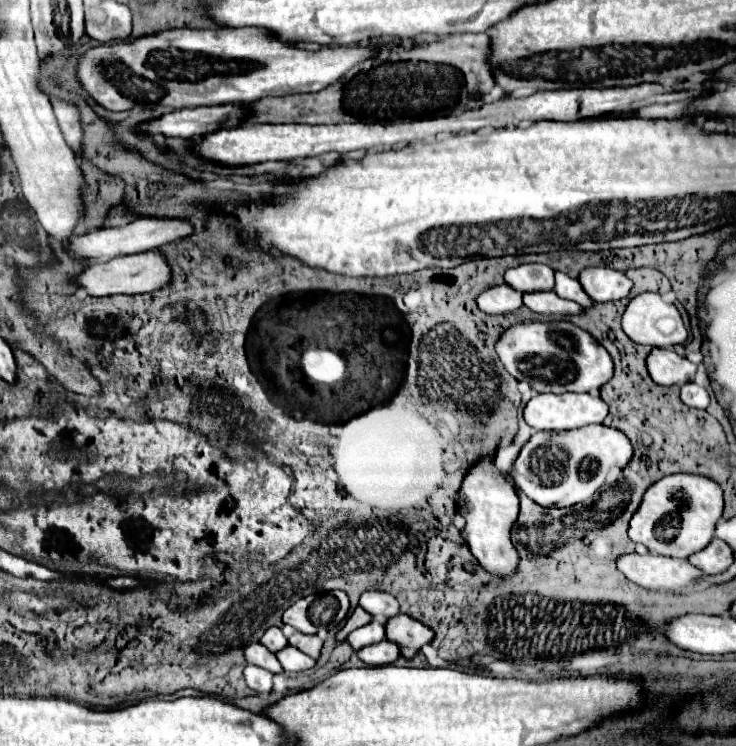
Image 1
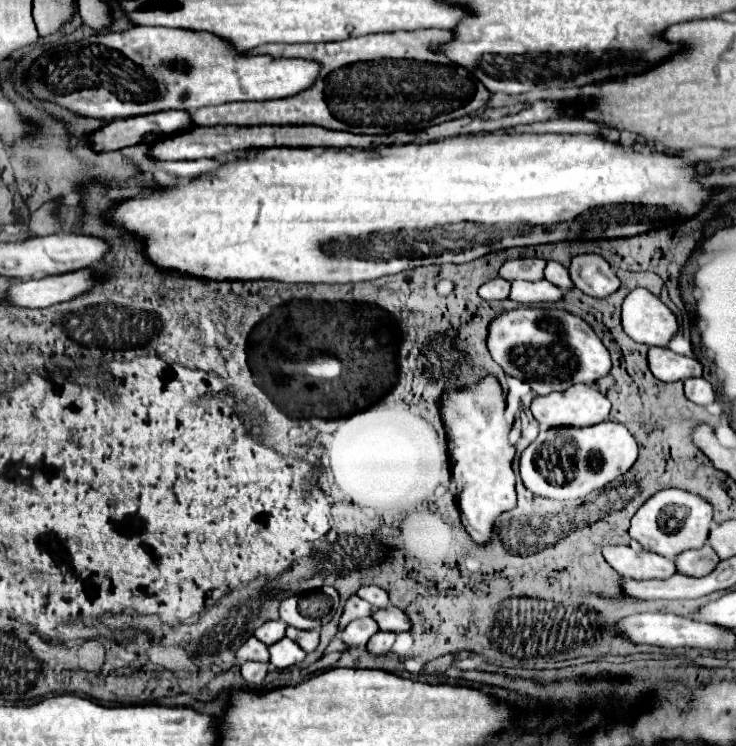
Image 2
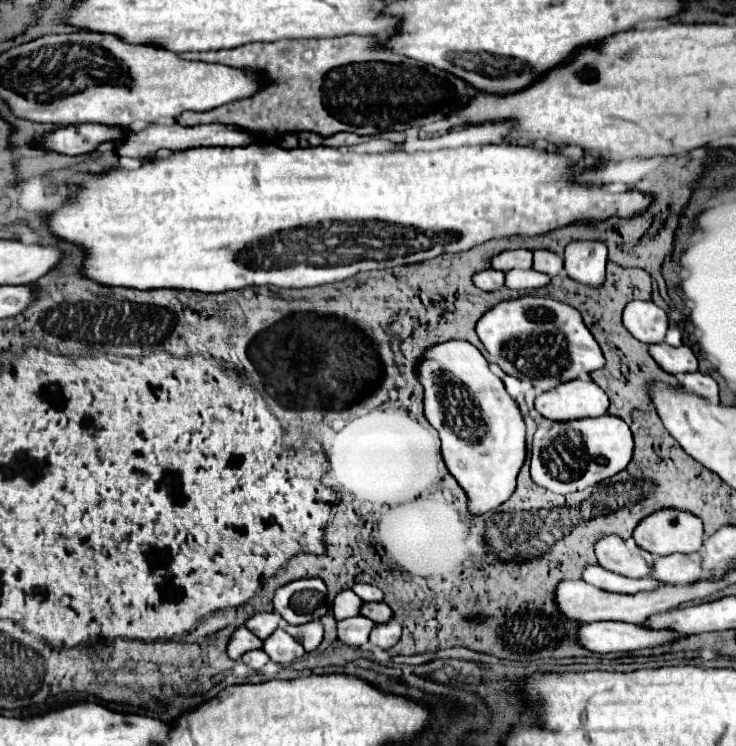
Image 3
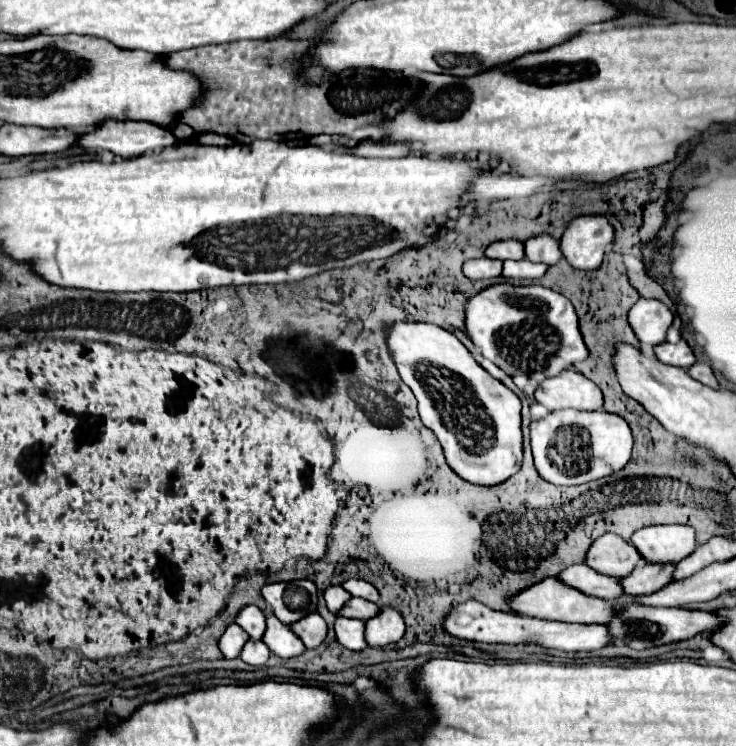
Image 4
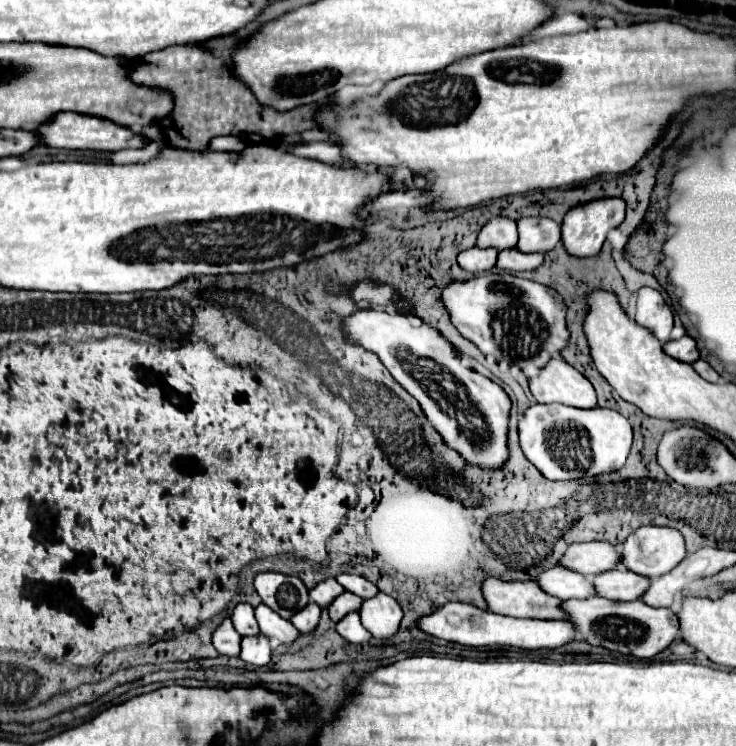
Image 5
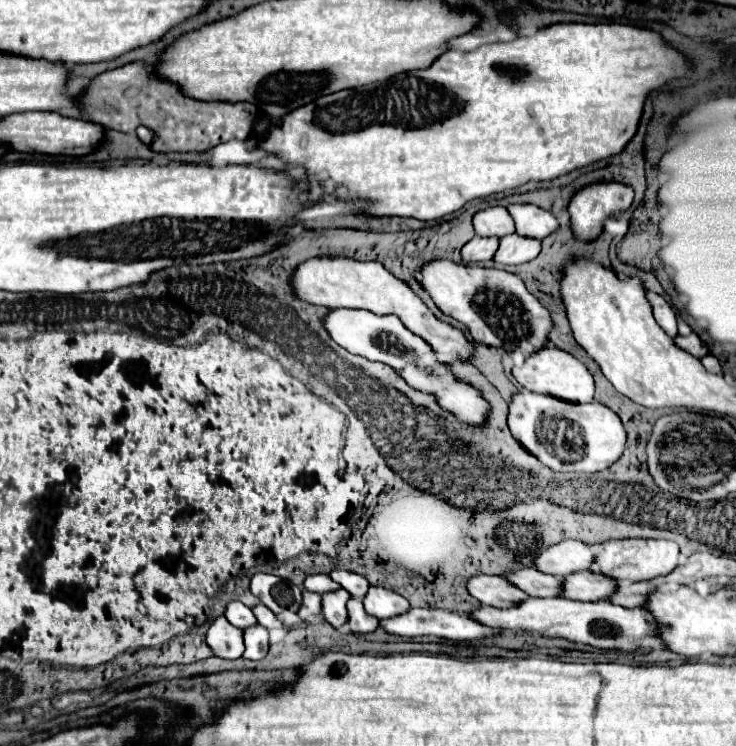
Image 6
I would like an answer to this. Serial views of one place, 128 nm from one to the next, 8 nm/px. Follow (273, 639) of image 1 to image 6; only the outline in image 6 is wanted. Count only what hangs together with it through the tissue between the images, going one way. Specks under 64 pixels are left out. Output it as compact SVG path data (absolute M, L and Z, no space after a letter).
M230 602L230 604L226 606L224 616L226 616L236 628L242 628L242 630L248 628L248 626L252 626L252 624L256 624L256 618L254 618L252 610L250 610L248 606L244 606L242 602Z

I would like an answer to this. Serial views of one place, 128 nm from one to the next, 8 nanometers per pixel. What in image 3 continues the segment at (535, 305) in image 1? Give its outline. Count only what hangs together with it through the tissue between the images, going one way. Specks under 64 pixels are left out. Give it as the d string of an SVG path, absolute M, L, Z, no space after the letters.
M514 268L506 274L506 286L508 288L514 288L514 290L528 290L528 288L542 288L546 286L550 280L548 274L542 274L542 272L536 272L534 268L530 270L520 270L520 268Z

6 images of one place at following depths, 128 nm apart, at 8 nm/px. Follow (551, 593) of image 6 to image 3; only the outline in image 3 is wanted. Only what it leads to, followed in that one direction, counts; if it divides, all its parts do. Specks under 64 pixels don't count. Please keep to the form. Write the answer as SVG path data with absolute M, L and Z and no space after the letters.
M586 566L582 570L582 580L600 588L600 590L620 592L620 594L636 594L642 590L654 590L654 588L662 586L662 584L652 584L652 580L648 580L648 578L640 578L640 580L626 578L626 576L608 572L600 566Z

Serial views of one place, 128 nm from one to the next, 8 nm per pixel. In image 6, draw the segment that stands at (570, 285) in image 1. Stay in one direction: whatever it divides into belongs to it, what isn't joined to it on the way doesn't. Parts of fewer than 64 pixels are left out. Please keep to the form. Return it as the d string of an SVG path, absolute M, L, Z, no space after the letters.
M510 204L508 212L514 218L516 232L520 232L520 236L532 236L542 240L558 226L558 220L536 204Z

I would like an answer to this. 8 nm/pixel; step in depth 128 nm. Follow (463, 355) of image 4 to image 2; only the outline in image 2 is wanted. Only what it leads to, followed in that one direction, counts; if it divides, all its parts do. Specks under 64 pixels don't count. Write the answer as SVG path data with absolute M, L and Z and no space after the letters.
M488 374L472 386L450 390L448 396L440 398L436 404L448 436L452 478L464 526L474 542L486 544L492 536L492 524L496 518L504 510L516 506L516 476L512 470L516 448L510 442L510 424L504 418L506 396L500 382Z

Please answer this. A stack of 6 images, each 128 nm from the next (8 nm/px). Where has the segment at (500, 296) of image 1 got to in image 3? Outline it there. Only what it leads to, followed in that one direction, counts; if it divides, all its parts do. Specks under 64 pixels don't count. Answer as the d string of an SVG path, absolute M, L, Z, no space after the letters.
M488 268L488 270L476 272L476 276L472 276L472 282L474 282L480 290L492 292L492 290L504 286L504 272L494 270L494 268Z

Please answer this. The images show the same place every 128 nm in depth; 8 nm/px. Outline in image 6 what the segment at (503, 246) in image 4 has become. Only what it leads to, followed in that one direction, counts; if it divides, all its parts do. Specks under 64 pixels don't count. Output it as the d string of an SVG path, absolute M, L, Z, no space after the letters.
M494 206L494 208L486 208L474 214L472 218L476 234L478 236L506 236L508 232L514 232L514 220L508 214L506 208L502 206Z

